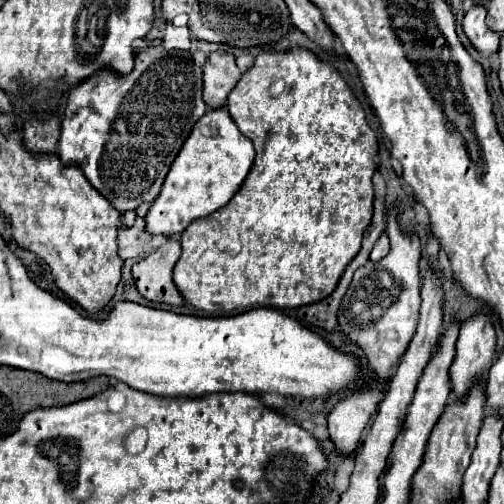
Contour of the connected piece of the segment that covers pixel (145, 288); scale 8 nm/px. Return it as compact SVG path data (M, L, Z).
M169 239L155 253L133 265L135 285L145 299L155 303L185 305L185 299L173 281L173 267L179 257L181 243L177 239Z

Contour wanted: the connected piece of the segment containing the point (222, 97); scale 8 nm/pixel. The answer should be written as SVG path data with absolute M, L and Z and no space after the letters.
M211 53L203 65L203 99L207 107L225 107L227 95L235 89L239 77L241 71L235 65L233 53Z

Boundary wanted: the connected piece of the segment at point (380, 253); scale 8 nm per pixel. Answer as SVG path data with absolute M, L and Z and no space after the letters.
M383 233L383 235L379 237L379 241L375 243L373 251L371 251L371 261L381 261L381 259L387 255L387 249L389 249L389 239L387 239L387 235Z

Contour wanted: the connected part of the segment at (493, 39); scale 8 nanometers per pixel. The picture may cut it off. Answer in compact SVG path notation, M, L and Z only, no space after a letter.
M473 5L463 19L463 31L471 41L471 45L487 57L489 53L499 49L499 33L487 27L485 17L487 17L487 9L483 5Z

